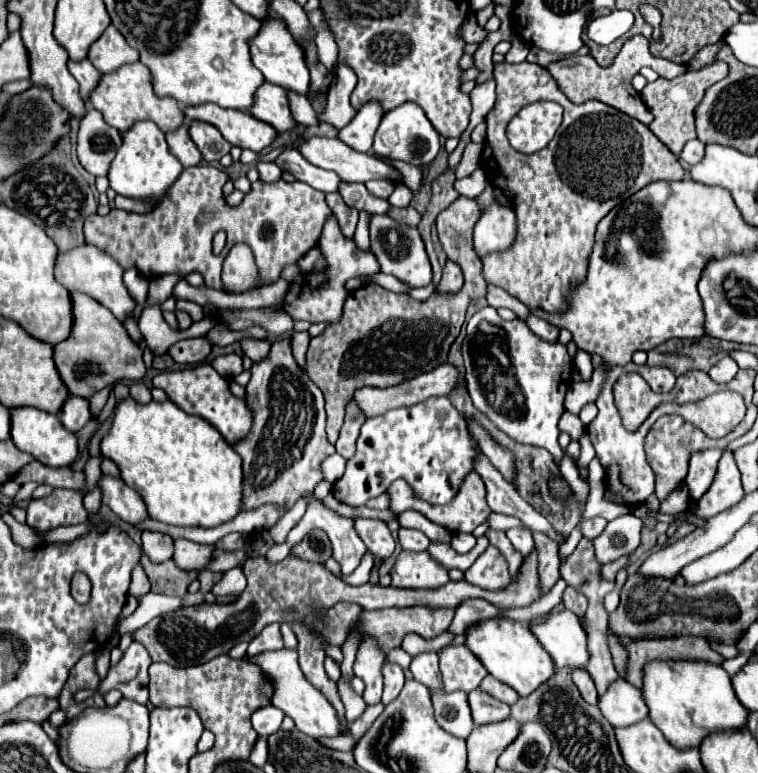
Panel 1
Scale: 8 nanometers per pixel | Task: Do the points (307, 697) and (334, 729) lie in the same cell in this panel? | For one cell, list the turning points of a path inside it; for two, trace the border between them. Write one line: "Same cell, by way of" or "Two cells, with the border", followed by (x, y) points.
Same cell, by way of (317, 713)

